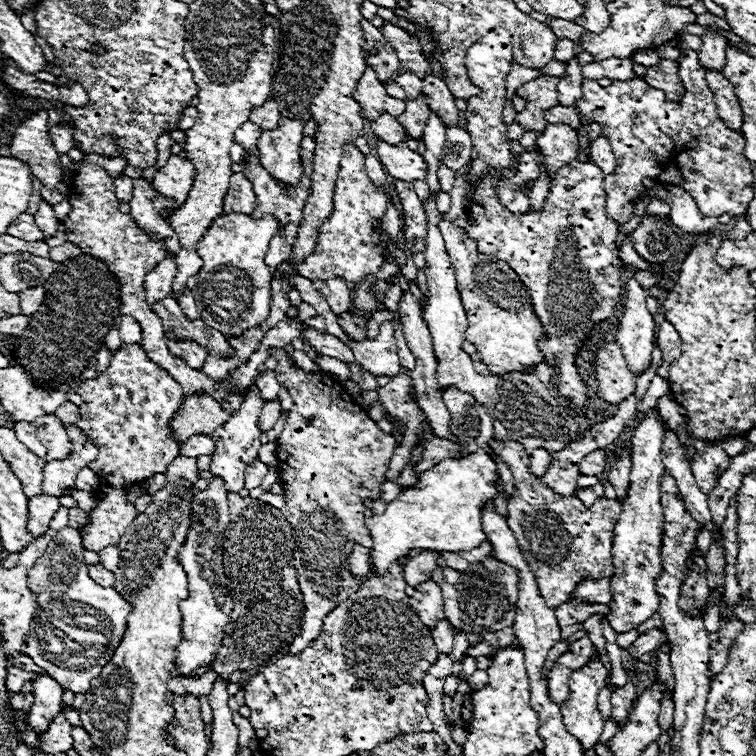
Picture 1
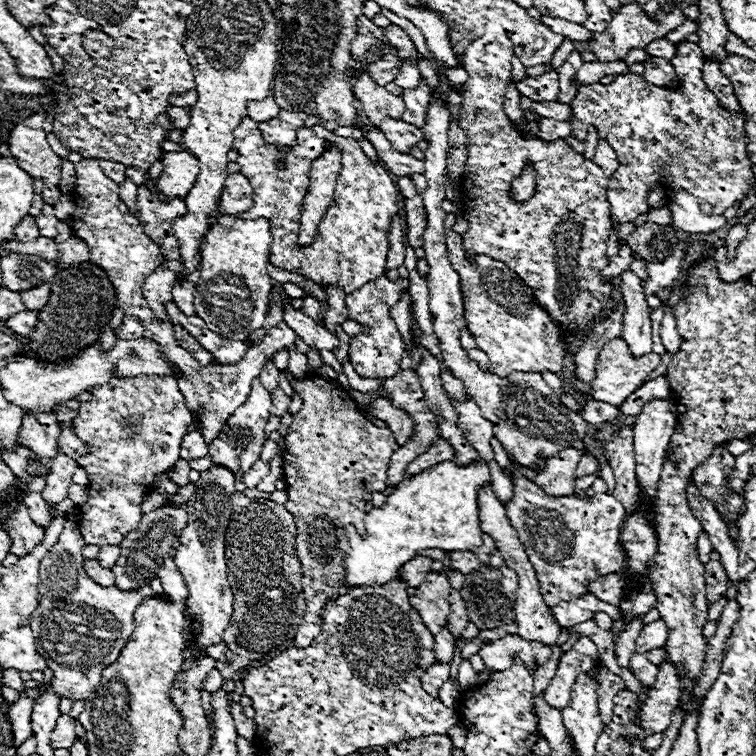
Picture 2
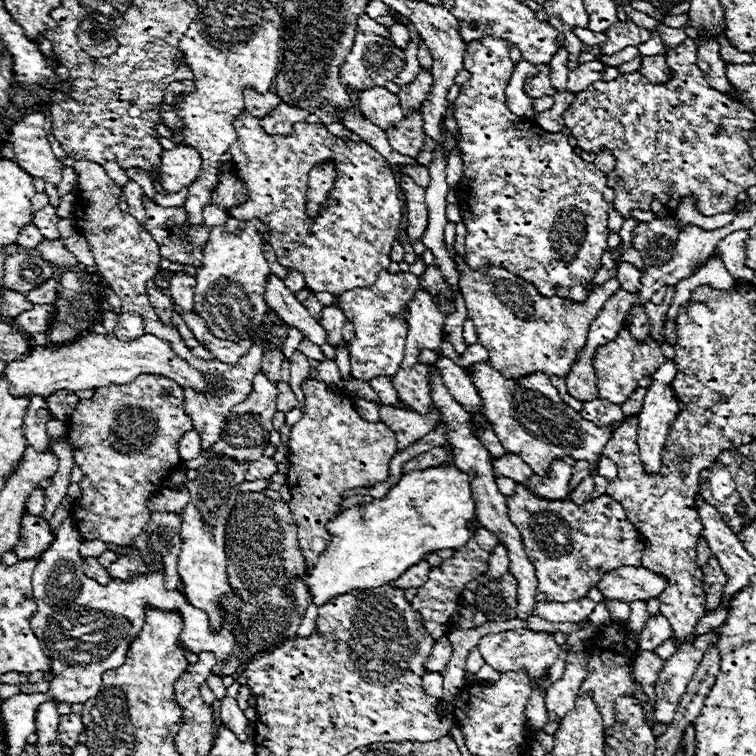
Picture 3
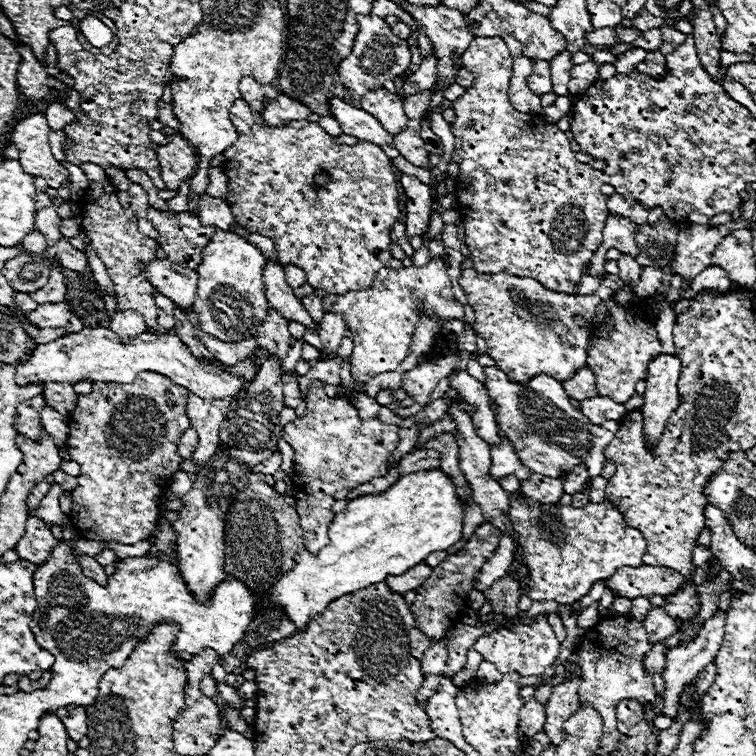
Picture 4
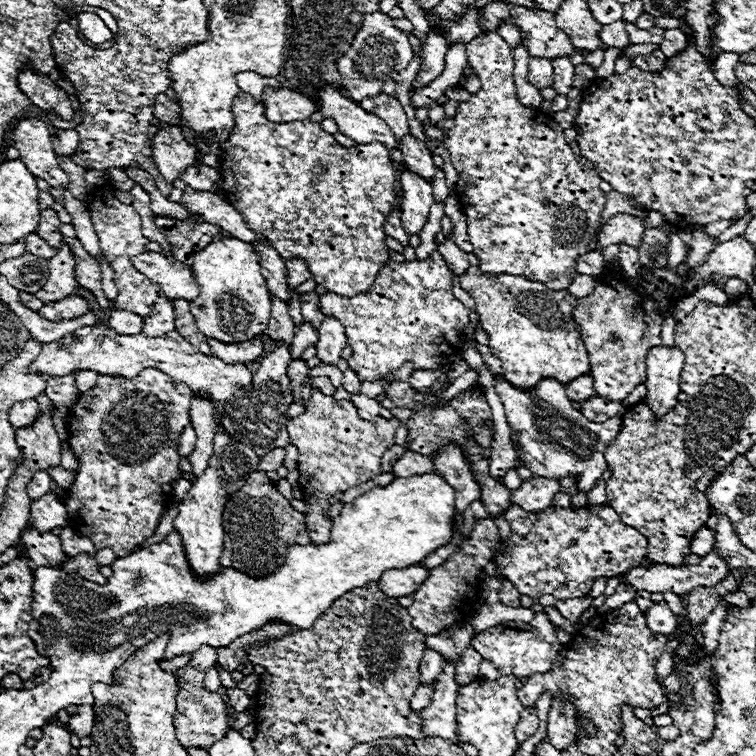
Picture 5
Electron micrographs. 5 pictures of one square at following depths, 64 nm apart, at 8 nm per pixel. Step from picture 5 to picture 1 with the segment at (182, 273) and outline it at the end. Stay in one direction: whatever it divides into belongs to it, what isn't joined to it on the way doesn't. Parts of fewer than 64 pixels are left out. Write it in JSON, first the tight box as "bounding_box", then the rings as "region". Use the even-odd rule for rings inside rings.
{"bounding_box":[178,290,200,320],"region":[[[184,290],[184,294],[178,298],[178,304],[180,304],[180,308],[182,308],[182,312],[186,314],[188,320],[200,320],[200,310],[198,310],[190,290]]]}

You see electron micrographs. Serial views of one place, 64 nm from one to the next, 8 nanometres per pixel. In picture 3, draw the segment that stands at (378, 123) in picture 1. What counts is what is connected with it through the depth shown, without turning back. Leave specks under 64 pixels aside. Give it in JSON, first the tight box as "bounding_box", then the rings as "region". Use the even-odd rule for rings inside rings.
{"bounding_box":[386,112,424,158],"region":[[[410,112],[410,118],[388,128],[386,136],[390,140],[390,146],[396,152],[416,158],[416,154],[422,150],[422,144],[424,144],[424,128],[422,128],[420,114]]]}

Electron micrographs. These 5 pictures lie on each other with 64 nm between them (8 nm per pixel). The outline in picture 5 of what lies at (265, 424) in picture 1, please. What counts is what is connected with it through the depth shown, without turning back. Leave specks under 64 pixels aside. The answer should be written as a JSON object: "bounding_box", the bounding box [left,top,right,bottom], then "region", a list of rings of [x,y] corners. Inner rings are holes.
{"bounding_box":[288,360,308,402],"region":[[[294,360],[290,366],[288,366],[288,378],[290,378],[290,388],[292,388],[292,396],[294,396],[294,402],[300,400],[300,392],[302,392],[302,382],[306,380],[306,374],[308,374],[308,366],[306,366],[306,360]]]}

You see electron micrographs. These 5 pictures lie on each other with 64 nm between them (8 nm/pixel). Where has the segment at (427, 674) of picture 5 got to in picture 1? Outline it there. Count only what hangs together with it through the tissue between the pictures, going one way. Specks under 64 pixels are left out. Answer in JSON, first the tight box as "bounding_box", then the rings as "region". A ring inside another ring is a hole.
{"bounding_box":[432,618,458,654],"region":[[[446,618],[440,620],[440,624],[436,624],[436,628],[432,630],[432,638],[434,638],[436,650],[438,650],[440,654],[452,654],[456,634],[458,634],[458,630],[456,630]]]}

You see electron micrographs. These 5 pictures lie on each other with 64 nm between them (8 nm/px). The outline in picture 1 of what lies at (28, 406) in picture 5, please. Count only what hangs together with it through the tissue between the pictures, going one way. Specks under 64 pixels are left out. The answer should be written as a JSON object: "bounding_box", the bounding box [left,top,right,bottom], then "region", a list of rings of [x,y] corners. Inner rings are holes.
{"bounding_box":[14,414,72,462],"region":[[[54,414],[36,418],[34,422],[20,422],[14,426],[16,438],[44,462],[64,460],[72,452],[72,444],[64,426]]]}

